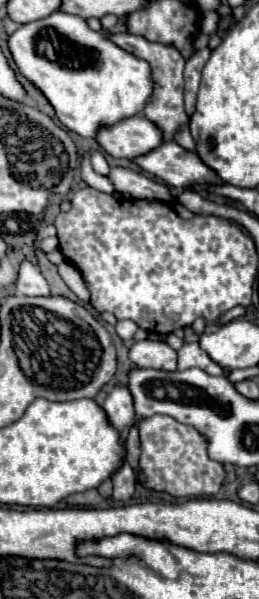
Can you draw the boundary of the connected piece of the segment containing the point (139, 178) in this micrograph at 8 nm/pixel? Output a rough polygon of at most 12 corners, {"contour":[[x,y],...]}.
{"contour":[[112,167],[116,191],[132,199],[174,203],[166,185],[144,173]]}

